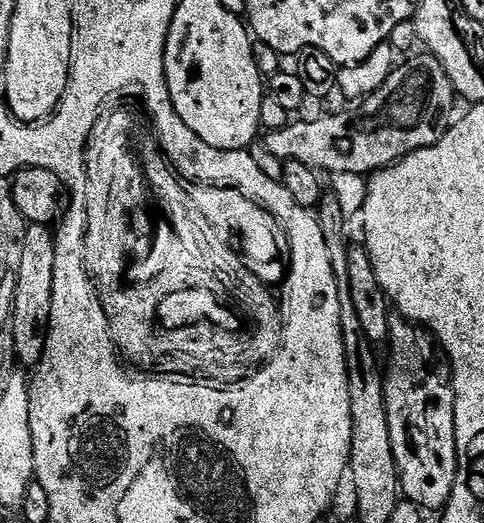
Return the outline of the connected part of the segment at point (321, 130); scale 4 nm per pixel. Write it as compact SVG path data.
M423 55L401 68L393 67L381 88L363 97L353 112L324 116L309 124L292 122L285 128L269 131L269 154L277 156L280 162L297 160L321 173L349 172L352 176L367 177L412 152L433 148L449 130L452 107L458 104L458 97L442 62L434 55Z

